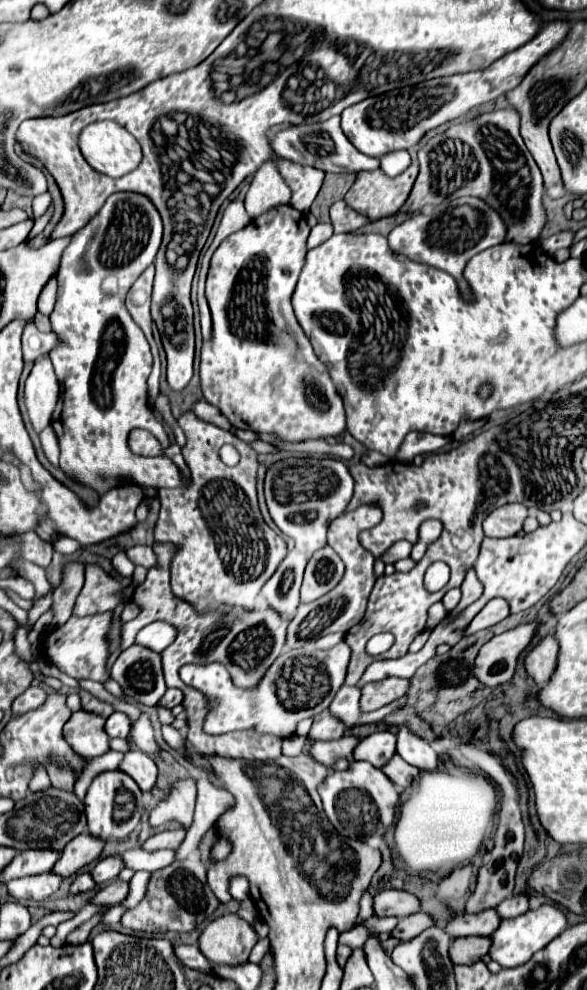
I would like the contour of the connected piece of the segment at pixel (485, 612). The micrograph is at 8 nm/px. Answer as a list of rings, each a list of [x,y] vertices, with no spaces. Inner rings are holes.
[[[495,598],[491,602],[487,602],[485,608],[469,622],[469,626],[465,628],[465,636],[473,634],[473,632],[479,632],[479,630],[485,630],[489,626],[495,626],[501,620],[505,620],[507,616],[509,616],[507,602],[503,602],[503,598]]]

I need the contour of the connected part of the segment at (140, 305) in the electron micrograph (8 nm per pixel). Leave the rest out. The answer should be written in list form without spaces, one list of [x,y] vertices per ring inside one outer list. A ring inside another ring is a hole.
[[[154,265],[147,267],[129,290],[125,298],[125,304],[127,304],[127,310],[129,310],[131,318],[135,320],[135,324],[139,324],[139,328],[145,334],[145,338],[149,340],[151,352],[157,356],[157,362],[159,362],[159,352],[157,352],[157,346],[153,342],[153,334],[151,334],[153,320],[151,320],[150,307],[153,272],[155,272]]]

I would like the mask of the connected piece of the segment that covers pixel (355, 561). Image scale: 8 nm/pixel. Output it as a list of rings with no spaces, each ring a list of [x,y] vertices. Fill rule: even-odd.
[[[379,504],[359,506],[353,512],[347,512],[347,514],[339,516],[335,522],[331,522],[327,542],[345,562],[345,576],[339,582],[339,586],[335,586],[335,590],[331,590],[329,594],[325,594],[323,598],[311,602],[311,604],[303,604],[297,608],[293,620],[287,626],[287,640],[285,640],[287,646],[303,648],[307,642],[313,642],[329,632],[343,632],[345,634],[351,626],[361,622],[363,610],[367,604],[367,596],[369,596],[371,586],[377,578],[373,574],[375,558],[373,558],[373,554],[369,554],[367,550],[361,548],[357,536],[361,530],[369,530],[377,524],[379,524]]]

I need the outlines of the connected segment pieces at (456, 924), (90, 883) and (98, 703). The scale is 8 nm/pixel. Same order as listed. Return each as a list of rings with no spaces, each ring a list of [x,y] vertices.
[[[495,908],[483,910],[479,914],[465,914],[465,916],[455,916],[447,924],[447,932],[453,938],[461,936],[491,936],[501,924],[501,916],[497,914]]]
[[[83,872],[83,874],[77,876],[75,882],[71,884],[71,894],[87,892],[87,890],[91,890],[91,888],[95,888],[95,880],[93,880],[93,876],[91,876],[89,872]]]
[[[79,690],[79,696],[81,696],[81,704],[83,704],[83,708],[87,712],[95,712],[95,714],[99,714],[103,718],[109,718],[113,714],[113,706],[103,702],[103,700],[99,700],[99,698],[95,698],[91,692]]]

